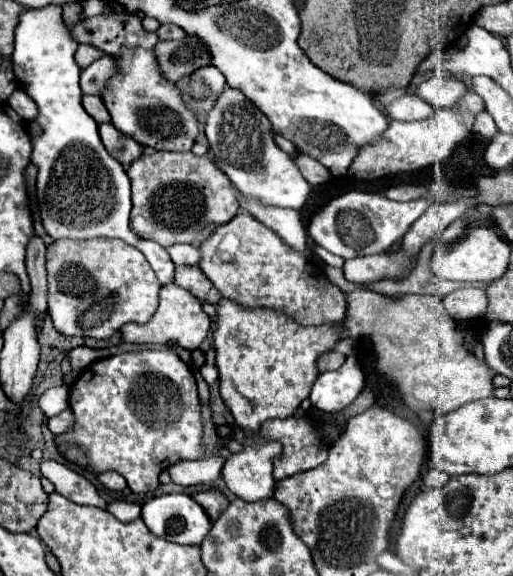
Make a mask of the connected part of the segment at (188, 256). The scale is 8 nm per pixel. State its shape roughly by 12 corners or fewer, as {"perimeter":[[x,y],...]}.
{"perimeter":[[179,243],[167,247],[175,265],[197,265],[199,249]]}

